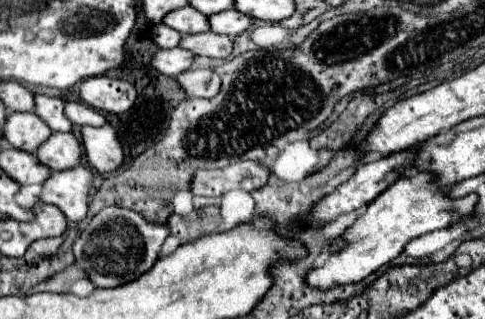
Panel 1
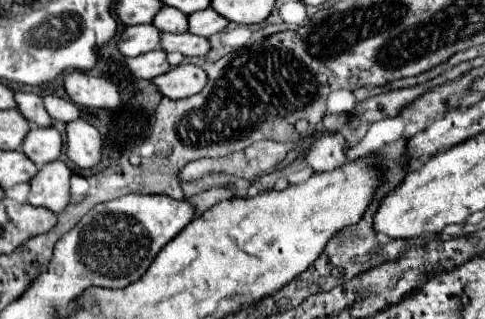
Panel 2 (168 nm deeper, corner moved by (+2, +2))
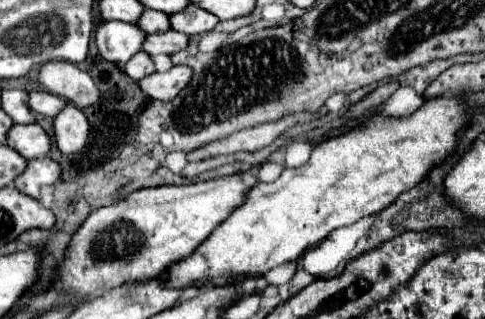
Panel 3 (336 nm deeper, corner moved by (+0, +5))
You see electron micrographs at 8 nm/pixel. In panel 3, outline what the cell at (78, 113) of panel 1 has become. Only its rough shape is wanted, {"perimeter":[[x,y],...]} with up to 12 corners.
{"perimeter":[[30,92],[30,108],[54,118],[66,100],[50,92]]}

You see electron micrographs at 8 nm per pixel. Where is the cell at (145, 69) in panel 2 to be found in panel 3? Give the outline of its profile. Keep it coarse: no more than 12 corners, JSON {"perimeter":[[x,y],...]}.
{"perimeter":[[146,52],[134,54],[124,72],[132,80],[142,80],[156,72]]}

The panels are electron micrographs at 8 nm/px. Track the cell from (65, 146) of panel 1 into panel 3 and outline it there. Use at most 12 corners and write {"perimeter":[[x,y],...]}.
{"perimeter":[[14,124],[8,146],[26,160],[50,152],[50,136],[40,124]]}

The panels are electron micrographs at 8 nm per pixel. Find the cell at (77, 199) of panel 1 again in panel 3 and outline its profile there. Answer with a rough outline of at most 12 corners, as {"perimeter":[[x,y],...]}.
{"perimeter":[[46,158],[30,160],[14,186],[40,198],[44,186],[60,180],[62,168]]}

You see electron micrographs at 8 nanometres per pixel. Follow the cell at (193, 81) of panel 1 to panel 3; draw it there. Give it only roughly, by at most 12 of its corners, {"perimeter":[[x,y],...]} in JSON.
{"perimeter":[[174,66],[142,78],[156,100],[174,100],[192,82],[190,66]]}

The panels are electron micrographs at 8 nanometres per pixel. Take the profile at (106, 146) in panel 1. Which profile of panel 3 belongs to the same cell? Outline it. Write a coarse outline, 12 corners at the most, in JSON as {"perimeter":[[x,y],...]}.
{"perimeter":[[66,104],[54,118],[62,154],[78,154],[88,142],[88,120]]}

